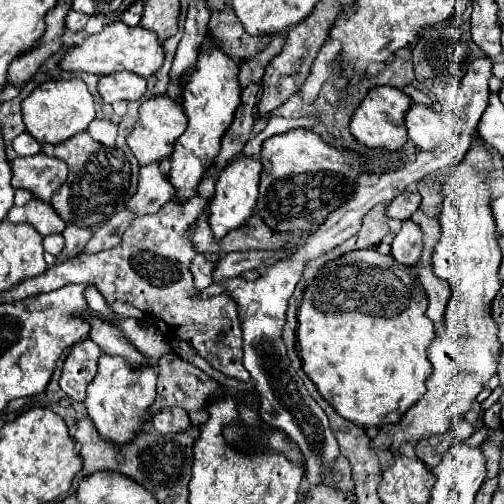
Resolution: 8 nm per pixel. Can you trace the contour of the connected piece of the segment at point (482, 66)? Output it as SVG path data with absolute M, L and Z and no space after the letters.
M476 58L470 66L468 72L462 80L462 90L466 94L466 118L468 118L468 128L470 132L476 130L476 124L482 116L482 112L488 106L488 80L492 78L492 62L488 58Z

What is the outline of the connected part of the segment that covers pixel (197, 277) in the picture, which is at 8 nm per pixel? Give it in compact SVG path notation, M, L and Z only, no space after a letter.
M196 256L190 264L190 272L194 276L194 286L198 290L202 288L208 288L212 284L212 268L214 268L214 262L208 262L206 256Z

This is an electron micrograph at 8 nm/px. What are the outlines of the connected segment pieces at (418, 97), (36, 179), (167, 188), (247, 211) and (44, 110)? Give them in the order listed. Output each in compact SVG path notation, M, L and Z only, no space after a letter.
M407 85L403 91L417 104L424 104L425 106L430 106L431 108L433 107L433 103L430 98L414 86Z
M44 152L28 158L14 158L12 162L12 188L24 188L32 192L34 198L50 204L54 192L58 192L60 184L64 184L68 176L68 166L50 158Z
M160 162L146 164L140 168L138 192L128 200L128 210L136 214L156 214L166 202L176 198L176 188L172 188L166 174L160 170Z
M238 156L232 164L228 164L216 180L216 192L210 200L210 228L216 238L224 236L228 230L238 228L252 214L258 200L258 182L260 182L262 162L252 156Z
M80 78L44 82L38 88L34 88L34 92L28 98L22 100L22 116L28 132L42 146L60 144L88 128L88 124L94 120L94 100Z

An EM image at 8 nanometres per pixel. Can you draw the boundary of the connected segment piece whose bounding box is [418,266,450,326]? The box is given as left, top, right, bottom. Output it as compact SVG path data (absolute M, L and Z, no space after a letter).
M424 266L418 270L418 280L422 282L426 294L428 294L428 318L438 324L444 326L444 308L448 308L448 296L450 296L450 288L448 282L440 280L434 272L432 266Z

